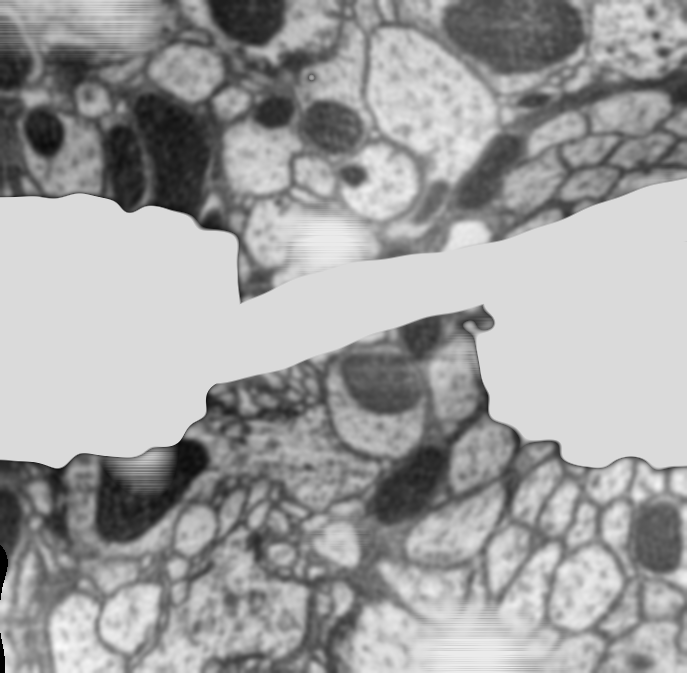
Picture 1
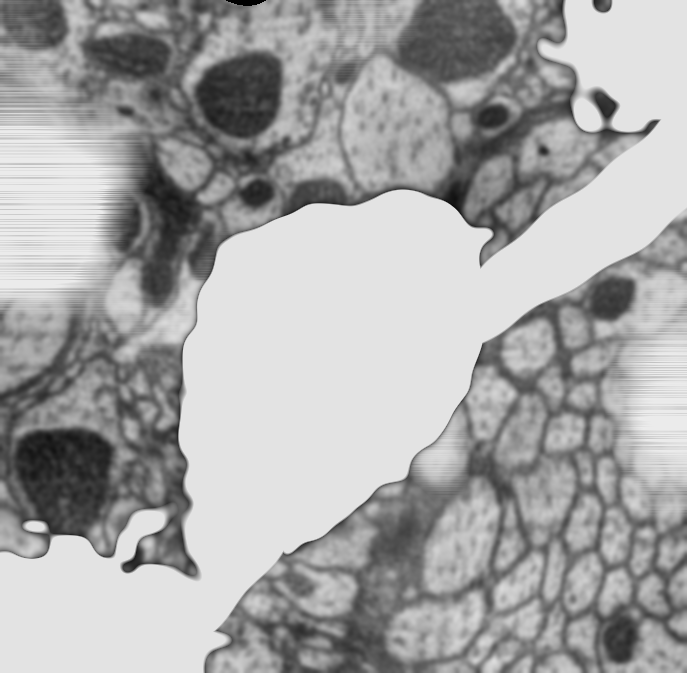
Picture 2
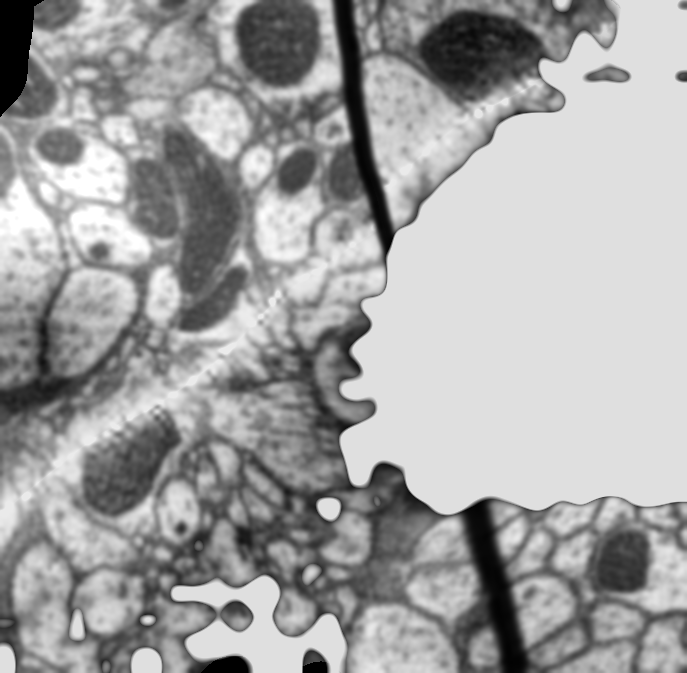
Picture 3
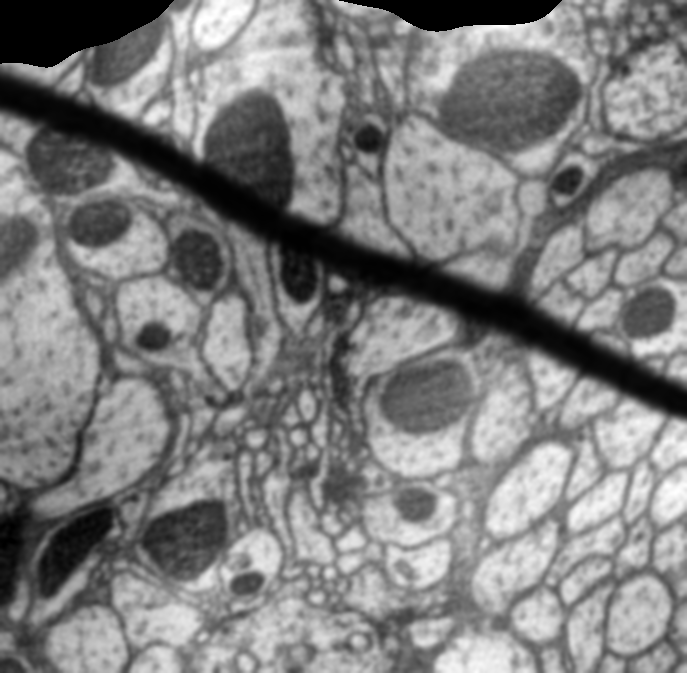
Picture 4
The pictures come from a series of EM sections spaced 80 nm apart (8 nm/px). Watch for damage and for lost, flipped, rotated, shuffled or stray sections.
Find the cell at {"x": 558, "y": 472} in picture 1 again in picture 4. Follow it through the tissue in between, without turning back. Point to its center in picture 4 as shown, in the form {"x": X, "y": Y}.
{"x": 606, "y": 499}

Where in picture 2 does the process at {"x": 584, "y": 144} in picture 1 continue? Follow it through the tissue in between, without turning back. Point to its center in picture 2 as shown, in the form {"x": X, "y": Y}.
{"x": 521, "y": 207}

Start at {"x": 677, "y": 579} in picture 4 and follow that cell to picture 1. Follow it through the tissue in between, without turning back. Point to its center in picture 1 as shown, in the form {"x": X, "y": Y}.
{"x": 615, "y": 528}

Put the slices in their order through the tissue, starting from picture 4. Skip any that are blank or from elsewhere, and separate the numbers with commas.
4, 2, 3, 1

